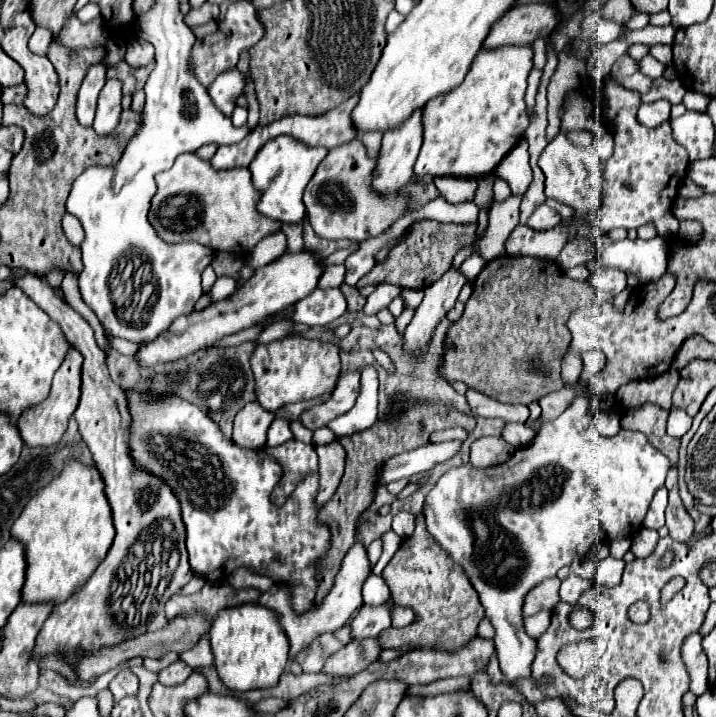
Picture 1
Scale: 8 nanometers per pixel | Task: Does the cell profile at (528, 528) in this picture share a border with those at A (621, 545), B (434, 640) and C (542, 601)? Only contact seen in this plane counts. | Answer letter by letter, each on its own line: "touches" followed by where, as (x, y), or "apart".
A: touches (617, 537)
B: touches (455, 563)
C: touches (531, 589)

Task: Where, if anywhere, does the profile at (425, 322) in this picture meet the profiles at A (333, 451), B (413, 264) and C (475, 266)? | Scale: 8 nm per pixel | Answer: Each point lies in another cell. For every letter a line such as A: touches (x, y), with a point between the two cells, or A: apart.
A: apart
B: touches (436, 279)
C: touches (463, 273)

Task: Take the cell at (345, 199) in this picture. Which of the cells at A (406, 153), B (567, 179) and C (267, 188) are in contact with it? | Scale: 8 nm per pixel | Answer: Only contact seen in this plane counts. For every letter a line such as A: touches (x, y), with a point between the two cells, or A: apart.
A: touches (372, 181)
B: apart
C: touches (309, 181)

